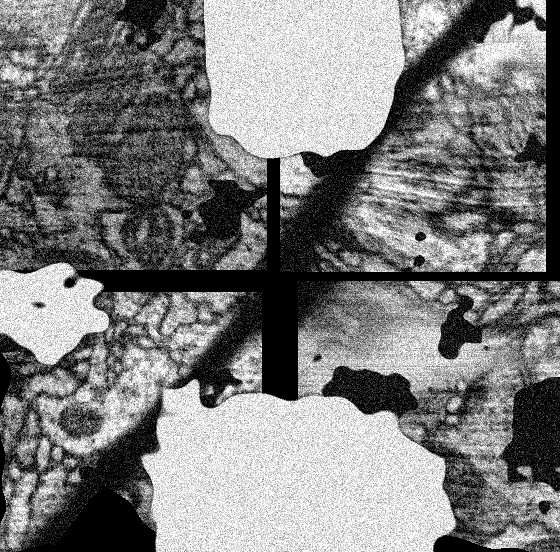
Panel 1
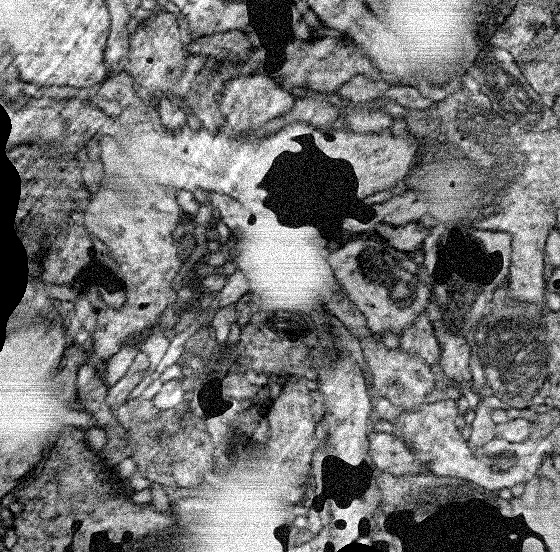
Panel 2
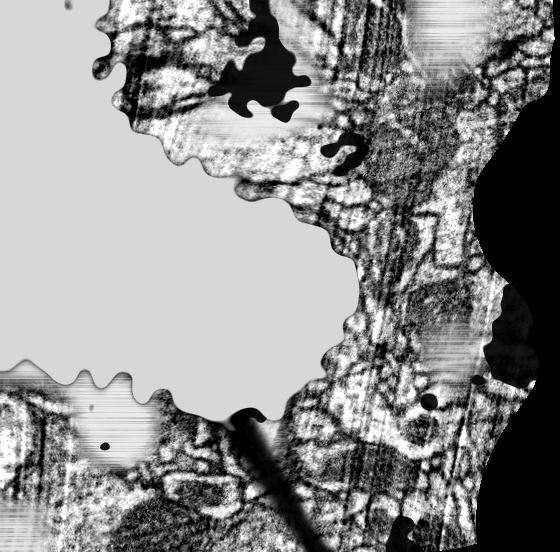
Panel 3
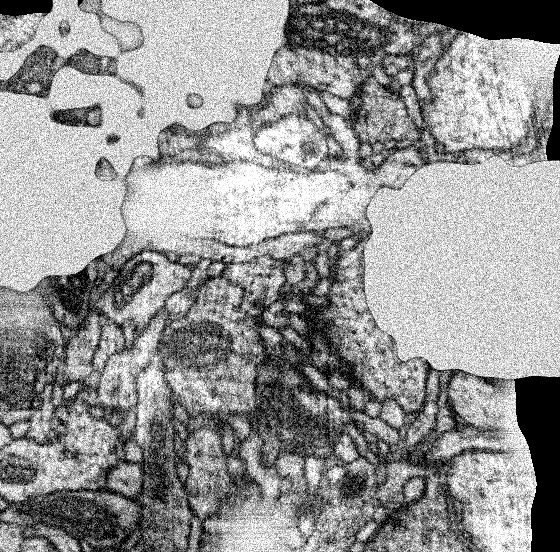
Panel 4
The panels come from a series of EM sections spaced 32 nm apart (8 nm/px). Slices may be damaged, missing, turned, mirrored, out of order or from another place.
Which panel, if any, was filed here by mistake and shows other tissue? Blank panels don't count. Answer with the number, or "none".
none

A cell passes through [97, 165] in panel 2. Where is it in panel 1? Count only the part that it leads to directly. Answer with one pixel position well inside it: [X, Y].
[456, 109]

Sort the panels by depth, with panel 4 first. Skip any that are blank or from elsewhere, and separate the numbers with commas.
4, 1, 3, 2

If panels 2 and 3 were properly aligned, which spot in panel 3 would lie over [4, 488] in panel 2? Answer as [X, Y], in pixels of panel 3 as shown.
[6, 477]

